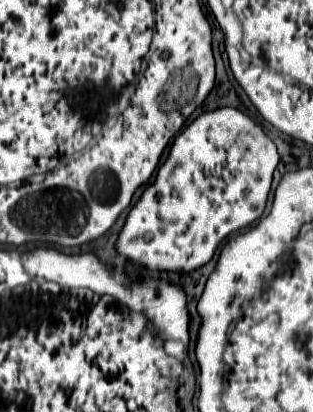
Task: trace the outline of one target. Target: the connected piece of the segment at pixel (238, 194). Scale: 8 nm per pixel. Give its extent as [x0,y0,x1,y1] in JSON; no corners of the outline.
[115,107,279,273]

